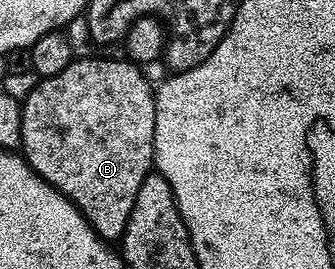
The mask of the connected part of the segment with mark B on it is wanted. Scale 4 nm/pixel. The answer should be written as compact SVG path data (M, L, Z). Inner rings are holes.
M77 57L58 76L40 78L37 86L24 97L21 105L21 138L19 149L22 157L32 171L42 180L46 180L57 190L70 199L82 212L82 216L88 225L105 240L123 239L124 229L130 220L130 212L134 208L134 196L138 196L138 188L142 188L142 180L146 180L148 174L153 173L154 159L154 124L156 123L156 96L153 83L148 83L144 79L144 74L139 65L131 60L119 62L116 58L80 58Z

